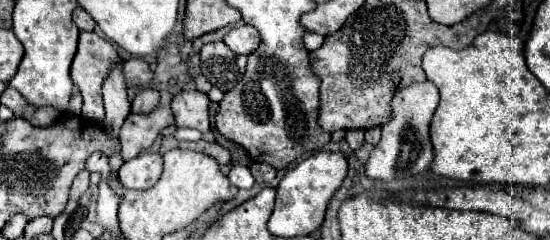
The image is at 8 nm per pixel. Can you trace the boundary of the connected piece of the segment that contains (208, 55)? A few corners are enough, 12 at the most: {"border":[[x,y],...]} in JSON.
{"border":[[224,42],[202,46],[202,74],[230,92],[244,76],[246,56]]}

